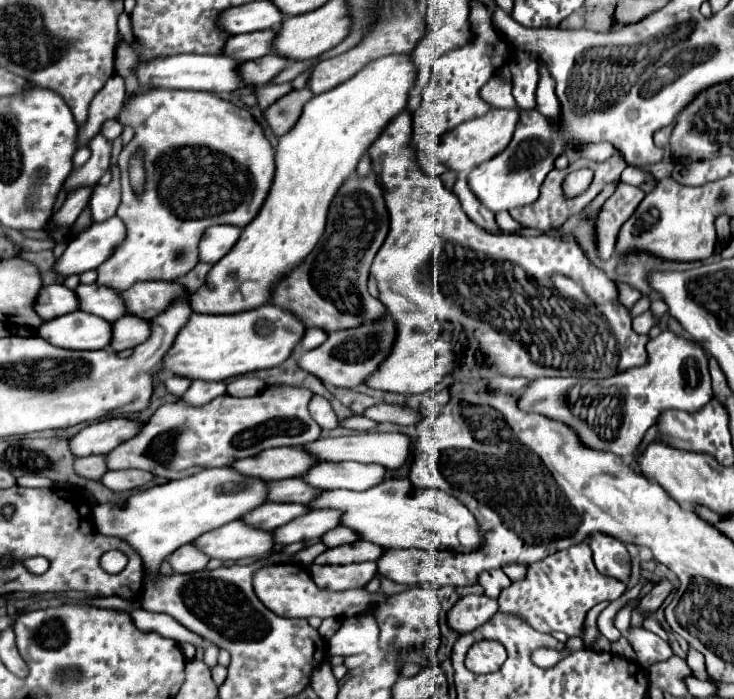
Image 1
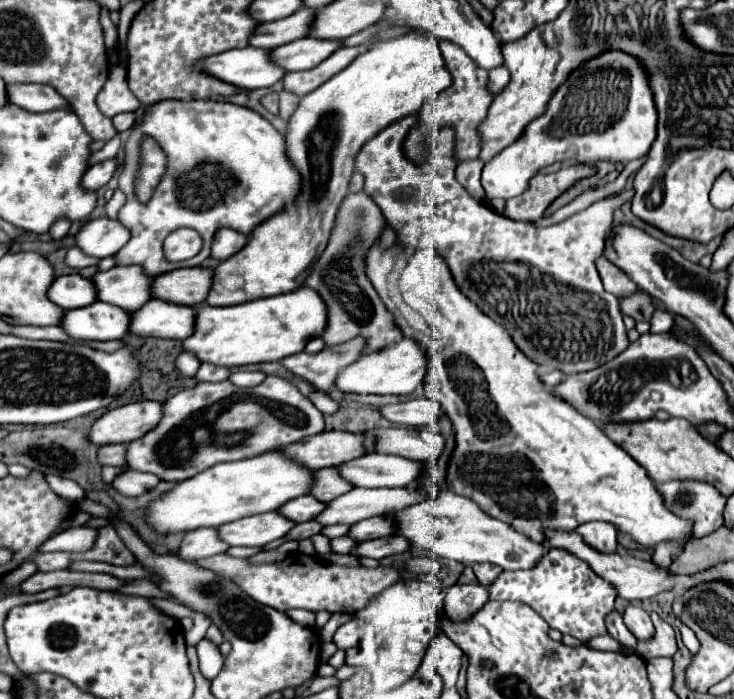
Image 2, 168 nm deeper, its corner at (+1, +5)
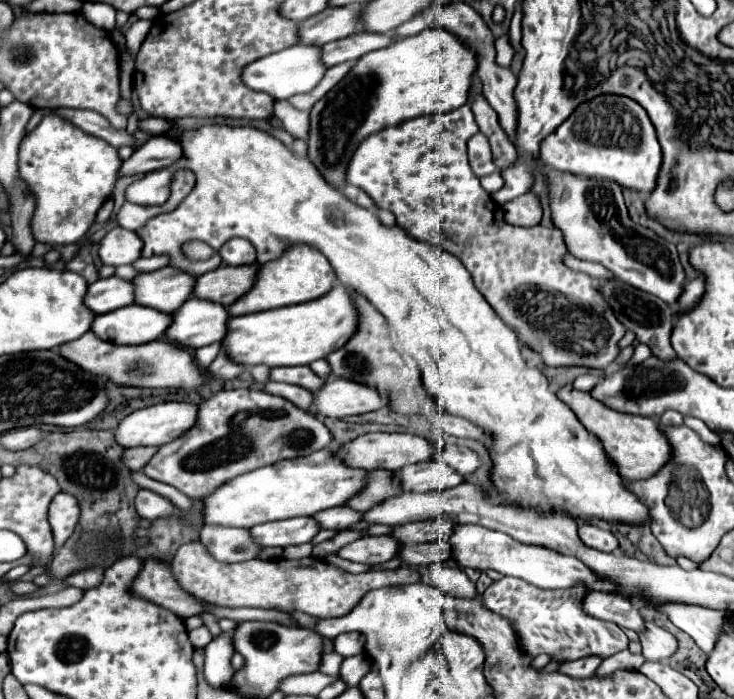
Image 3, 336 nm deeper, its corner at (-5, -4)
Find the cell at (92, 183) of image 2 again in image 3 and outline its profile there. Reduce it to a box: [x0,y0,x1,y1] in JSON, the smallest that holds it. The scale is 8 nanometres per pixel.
[119,137,181,177]

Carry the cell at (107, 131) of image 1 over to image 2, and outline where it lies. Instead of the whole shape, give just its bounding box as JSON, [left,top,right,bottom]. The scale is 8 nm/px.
[113,112,137,132]

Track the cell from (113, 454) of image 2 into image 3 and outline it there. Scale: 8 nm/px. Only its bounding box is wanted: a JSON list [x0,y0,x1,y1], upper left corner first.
[123,447,155,471]

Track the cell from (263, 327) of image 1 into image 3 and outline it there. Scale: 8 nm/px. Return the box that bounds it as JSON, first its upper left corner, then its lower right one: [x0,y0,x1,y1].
[221,285,357,367]

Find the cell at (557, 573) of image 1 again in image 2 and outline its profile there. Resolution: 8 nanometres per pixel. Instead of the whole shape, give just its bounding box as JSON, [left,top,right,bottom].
[487,550,615,642]

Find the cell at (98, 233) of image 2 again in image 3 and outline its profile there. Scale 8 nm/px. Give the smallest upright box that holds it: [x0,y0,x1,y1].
[99,227,141,265]

